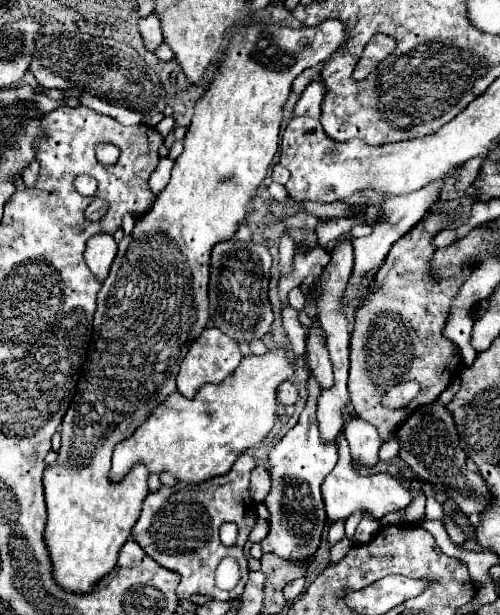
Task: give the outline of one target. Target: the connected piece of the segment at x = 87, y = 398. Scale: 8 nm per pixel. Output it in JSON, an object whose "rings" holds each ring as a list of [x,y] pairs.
{"rings":[[[328,19],[316,27],[304,27],[304,29],[288,29],[288,27],[278,27],[278,25],[248,25],[244,29],[240,29],[238,33],[232,35],[230,45],[226,49],[226,55],[214,75],[214,79],[210,81],[208,93],[196,103],[194,107],[194,119],[192,125],[188,127],[188,133],[184,137],[184,151],[182,155],[176,159],[176,165],[172,169],[172,177],[170,183],[164,187],[164,191],[158,193],[158,199],[154,201],[152,209],[140,217],[134,225],[132,235],[124,237],[118,243],[118,253],[116,259],[112,263],[110,275],[108,279],[102,283],[102,289],[98,293],[98,309],[94,315],[94,337],[92,337],[92,347],[90,347],[90,359],[86,359],[80,381],[78,381],[78,389],[76,395],[72,399],[72,405],[68,409],[68,413],[62,419],[60,425],[60,435],[62,435],[62,449],[58,453],[58,459],[54,465],[50,465],[44,471],[44,493],[46,493],[46,507],[48,507],[48,525],[46,525],[46,545],[50,549],[50,559],[54,565],[54,577],[56,581],[74,593],[88,593],[92,591],[94,583],[104,577],[106,573],[110,573],[116,565],[118,559],[118,551],[124,545],[124,541],[130,537],[130,531],[134,527],[134,523],[138,521],[140,509],[142,509],[142,501],[148,495],[148,467],[146,465],[134,465],[134,469],[130,473],[126,473],[126,477],[122,481],[110,481],[108,473],[110,473],[110,457],[112,457],[112,449],[116,443],[128,439],[136,427],[140,423],[144,423],[148,419],[148,415],[154,411],[154,407],[164,401],[170,393],[176,391],[176,375],[180,369],[182,359],[186,357],[190,345],[196,341],[196,337],[202,333],[202,329],[206,327],[210,315],[208,315],[208,281],[210,281],[210,255],[212,255],[212,247],[220,241],[228,241],[234,237],[238,225],[248,217],[248,209],[252,199],[258,195],[258,187],[262,185],[262,181],[266,179],[268,171],[272,169],[272,157],[278,151],[278,133],[280,133],[280,121],[282,121],[282,105],[288,99],[292,81],[308,67],[314,67],[316,63],[328,59],[340,45],[342,41],[346,41],[346,25],[340,19]]]}

